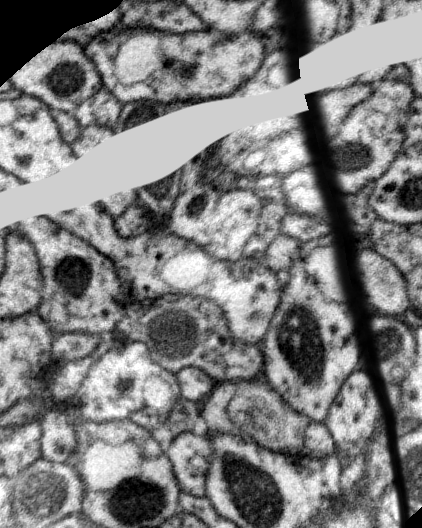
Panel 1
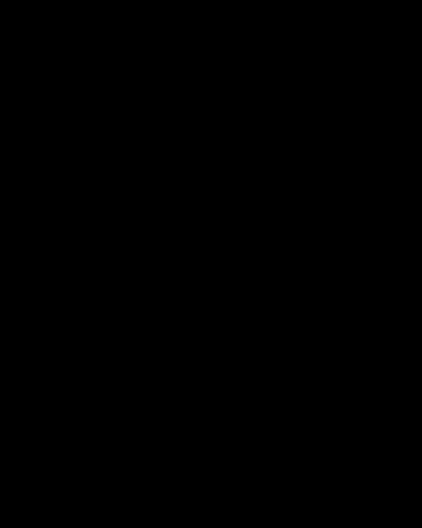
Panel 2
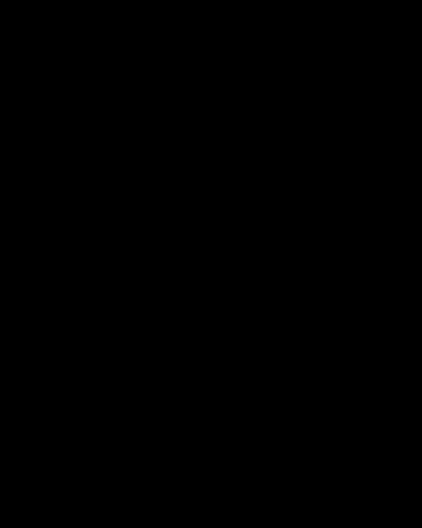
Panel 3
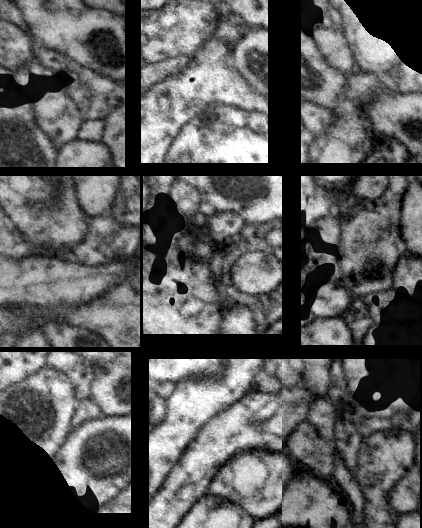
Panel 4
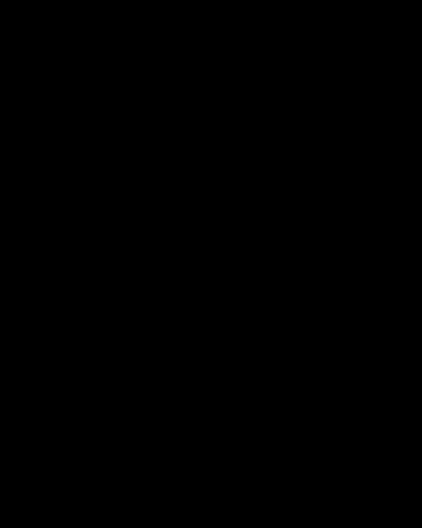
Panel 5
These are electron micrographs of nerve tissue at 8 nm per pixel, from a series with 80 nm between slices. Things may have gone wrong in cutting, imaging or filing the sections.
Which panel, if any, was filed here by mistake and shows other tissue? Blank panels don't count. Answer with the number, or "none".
none

